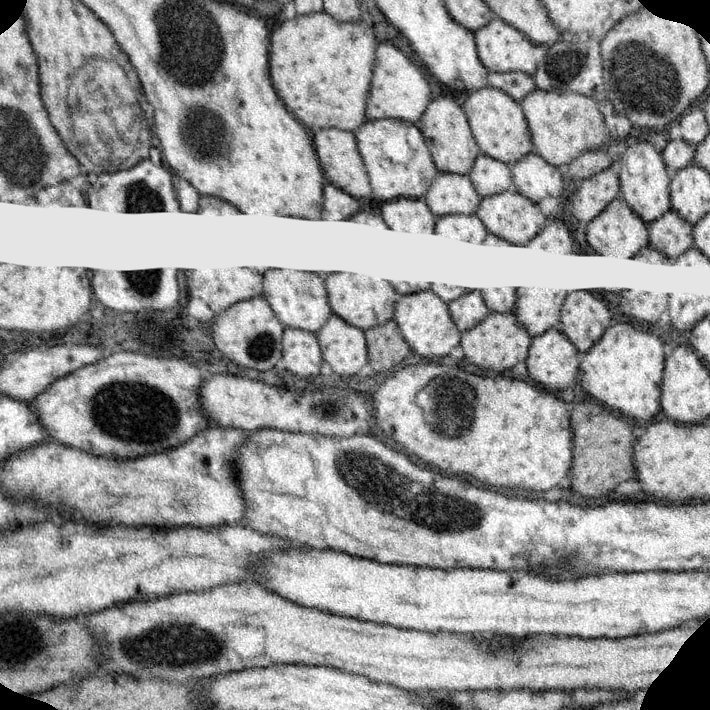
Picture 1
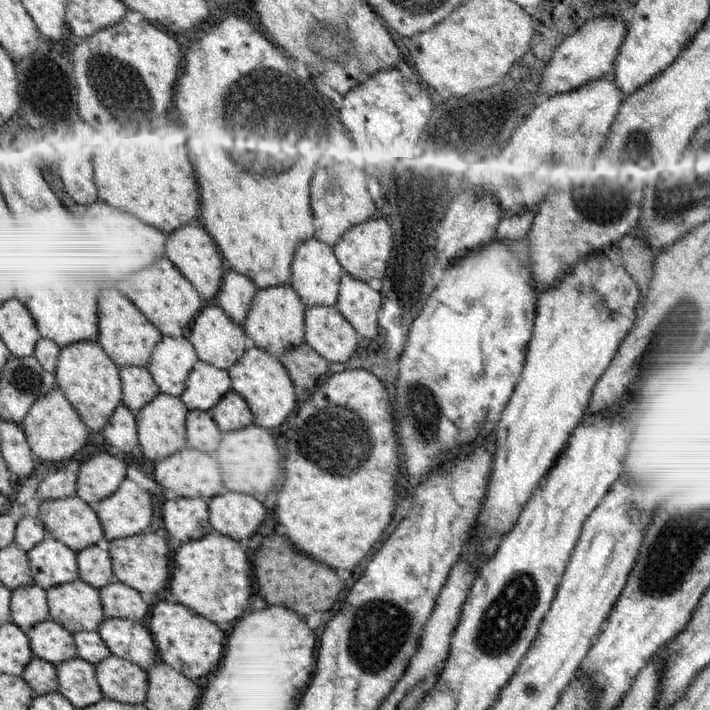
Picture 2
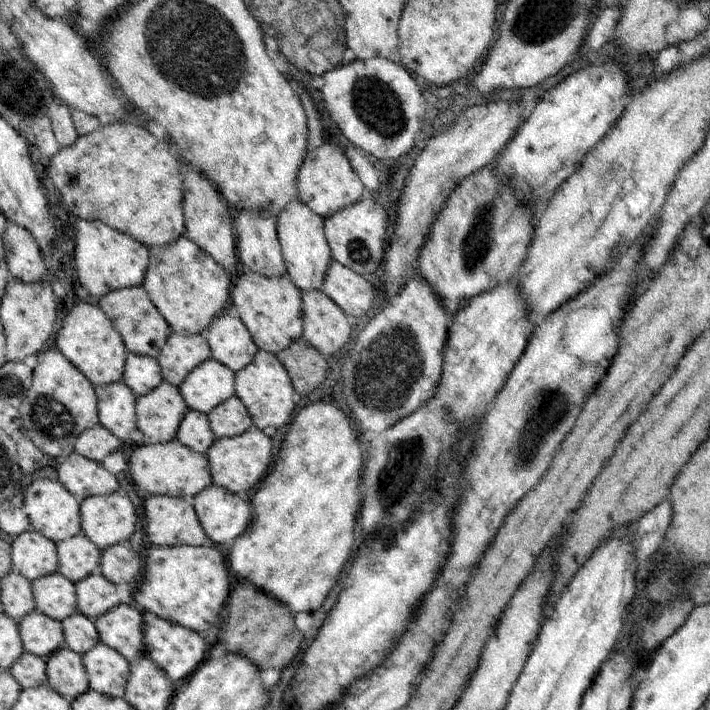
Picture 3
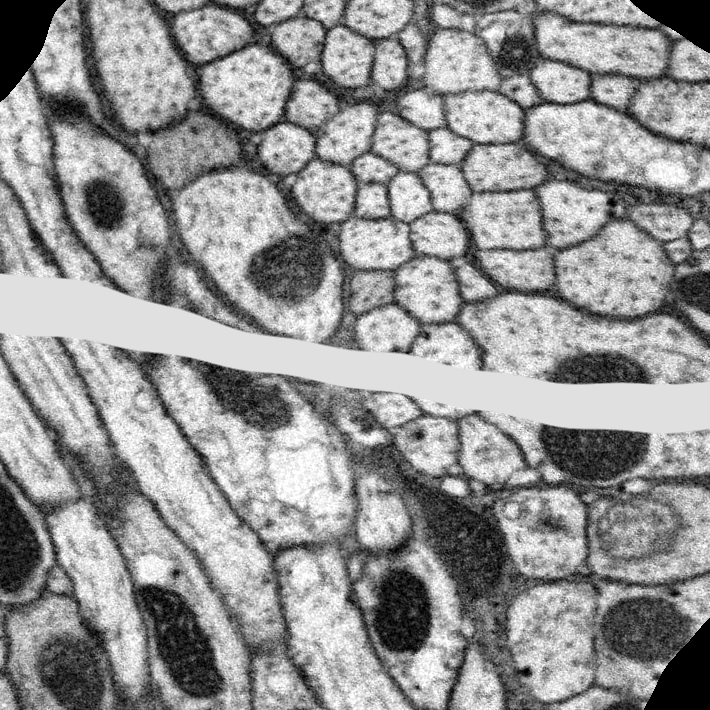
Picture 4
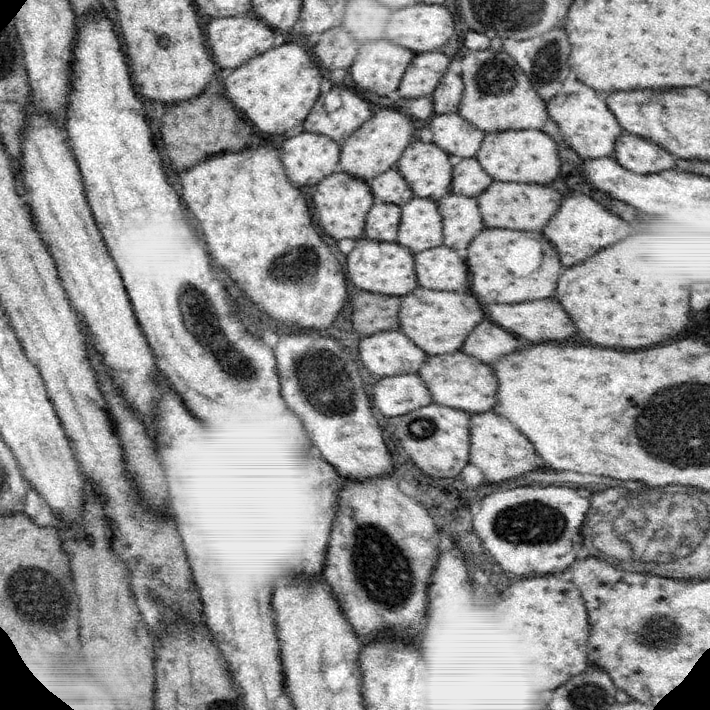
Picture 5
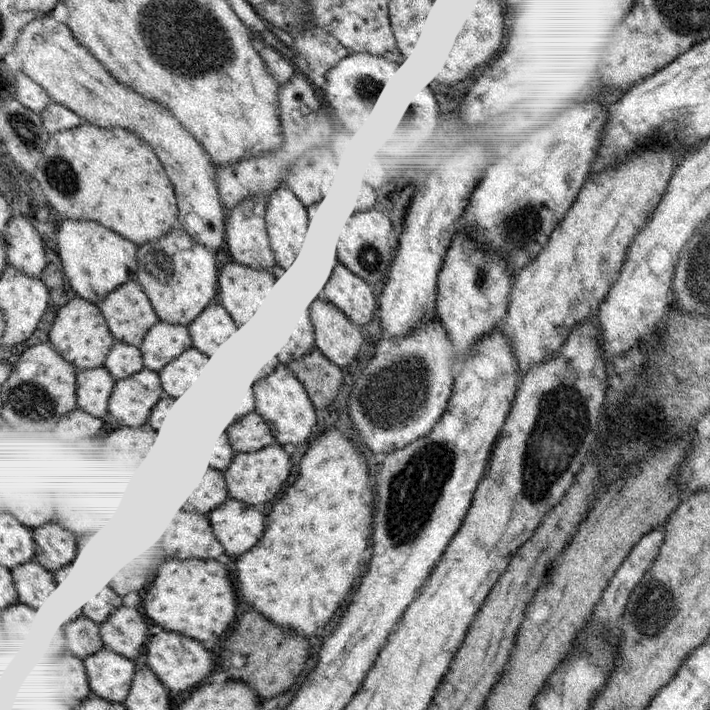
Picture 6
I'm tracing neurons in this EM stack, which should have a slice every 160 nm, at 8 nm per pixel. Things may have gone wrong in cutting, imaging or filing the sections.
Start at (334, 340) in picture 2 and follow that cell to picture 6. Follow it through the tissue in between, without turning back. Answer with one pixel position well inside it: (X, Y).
(336, 337)

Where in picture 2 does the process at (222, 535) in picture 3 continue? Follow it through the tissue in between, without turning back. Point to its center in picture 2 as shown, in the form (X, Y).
(236, 516)

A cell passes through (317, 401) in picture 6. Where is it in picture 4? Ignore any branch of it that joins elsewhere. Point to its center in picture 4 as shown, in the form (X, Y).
(367, 289)

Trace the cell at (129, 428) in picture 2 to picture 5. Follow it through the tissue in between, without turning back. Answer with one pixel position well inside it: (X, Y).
(451, 133)

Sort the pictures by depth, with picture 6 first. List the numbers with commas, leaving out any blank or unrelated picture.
6, 3, 5, 1, 4, 2

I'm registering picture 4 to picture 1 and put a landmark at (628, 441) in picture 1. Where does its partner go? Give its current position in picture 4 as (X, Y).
(186, 102)

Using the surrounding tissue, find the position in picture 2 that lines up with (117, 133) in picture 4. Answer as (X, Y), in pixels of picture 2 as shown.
(315, 662)

